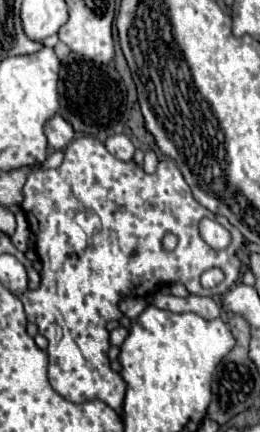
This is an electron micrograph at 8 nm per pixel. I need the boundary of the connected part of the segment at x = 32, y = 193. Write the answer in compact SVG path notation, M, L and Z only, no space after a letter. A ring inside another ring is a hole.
M95 136L73 140L65 148L65 160L59 168L29 172L19 206L25 212L29 228L37 238L37 256L43 264L41 286L29 294L19 294L19 300L23 302L27 320L37 324L39 334L49 340L49 382L53 390L69 402L101 400L121 416L125 380L119 372L111 370L107 358L107 350L111 348L107 322L123 318L123 312L119 310L121 298L141 298L143 292L145 296L151 296L159 288L173 282L185 284L187 290L197 296L217 296L227 292L241 274L241 260L237 258L237 250L243 246L243 234L227 218L217 216L195 202L191 188L187 186L175 160L159 160L157 170L147 174L133 160L123 162L111 156ZM203 216L217 220L231 232L233 242L229 248L213 250L209 244L205 244L199 234L199 222ZM165 234L175 234L179 238L173 250L163 250ZM209 268L221 268L225 272L225 280L217 288L205 290L199 284L199 276Z

